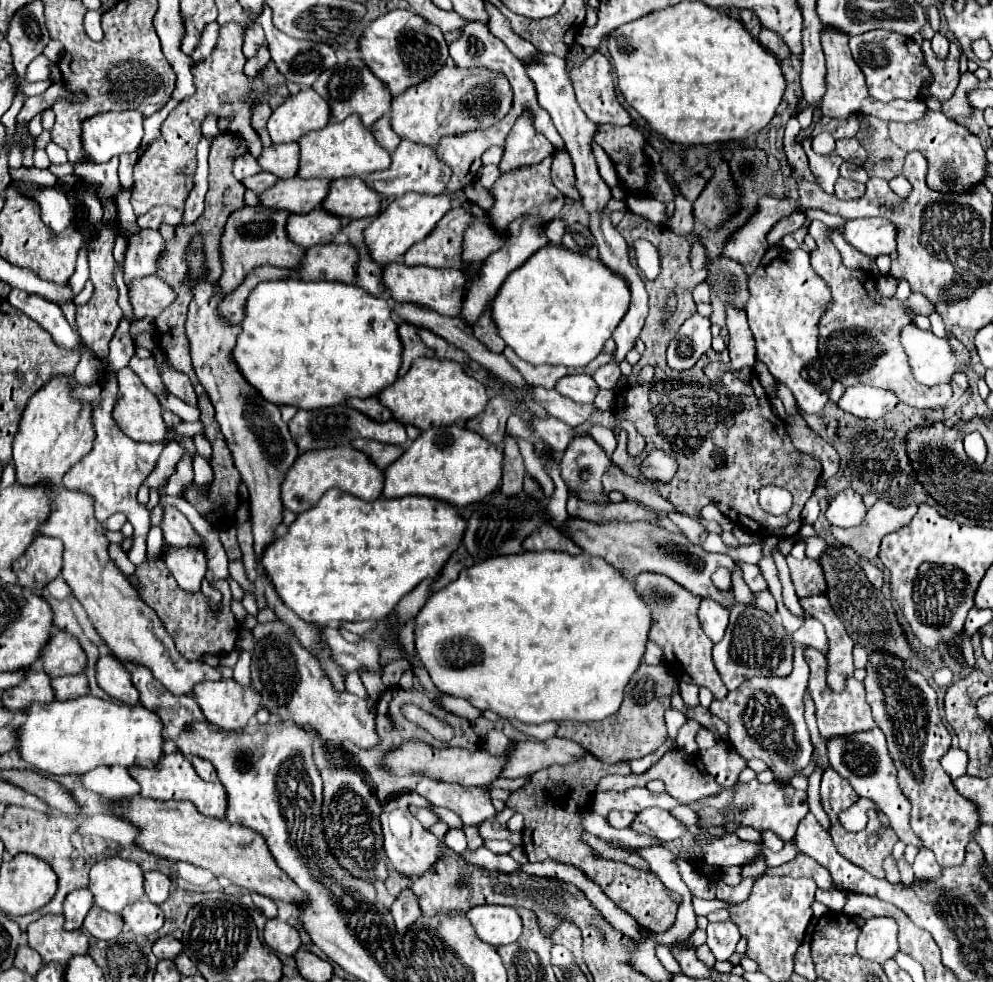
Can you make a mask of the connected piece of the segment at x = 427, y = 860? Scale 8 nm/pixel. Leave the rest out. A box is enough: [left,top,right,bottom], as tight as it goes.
[381,791,441,875]

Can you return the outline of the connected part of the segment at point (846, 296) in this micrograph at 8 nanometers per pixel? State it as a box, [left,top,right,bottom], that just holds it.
[809,221,951,409]

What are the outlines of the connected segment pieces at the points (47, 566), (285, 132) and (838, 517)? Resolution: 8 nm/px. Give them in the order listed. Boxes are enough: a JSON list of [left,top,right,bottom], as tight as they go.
[[13,535,63,589],[267,87,329,143],[825,489,867,527]]

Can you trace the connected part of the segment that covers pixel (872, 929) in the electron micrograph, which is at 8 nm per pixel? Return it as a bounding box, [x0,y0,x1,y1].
[857,917,899,963]

